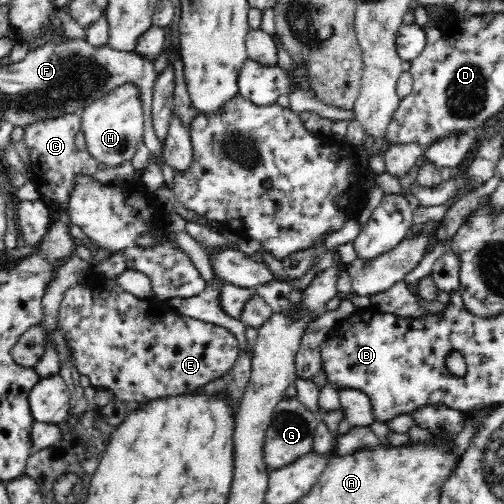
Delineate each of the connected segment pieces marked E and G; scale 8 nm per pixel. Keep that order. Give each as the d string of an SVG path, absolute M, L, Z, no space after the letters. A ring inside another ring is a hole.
M89 275L87 280L78 282L74 286L70 286L64 293L59 306L59 313L57 318L59 319L59 325L63 328L69 347L71 348L73 359L75 360L76 368L80 371L80 374L88 376L93 387L97 389L112 390L116 401L125 404L146 404L148 401L152 401L158 398L166 397L167 395L182 395L187 393L196 392L202 385L208 384L224 374L228 374L228 370L234 366L234 362L238 360L238 352L240 352L240 345L236 335L230 332L224 326L218 326L210 322L204 322L196 318L190 318L184 316L178 312L163 313L160 309L156 308L153 301L149 299L142 299L134 296L131 292L122 290L119 284L114 283L114 280L109 277L98 277L96 275Z
M296 397L283 399L274 410L273 420L266 432L264 461L270 469L280 469L297 461L298 458L312 452L314 432L320 420Z

